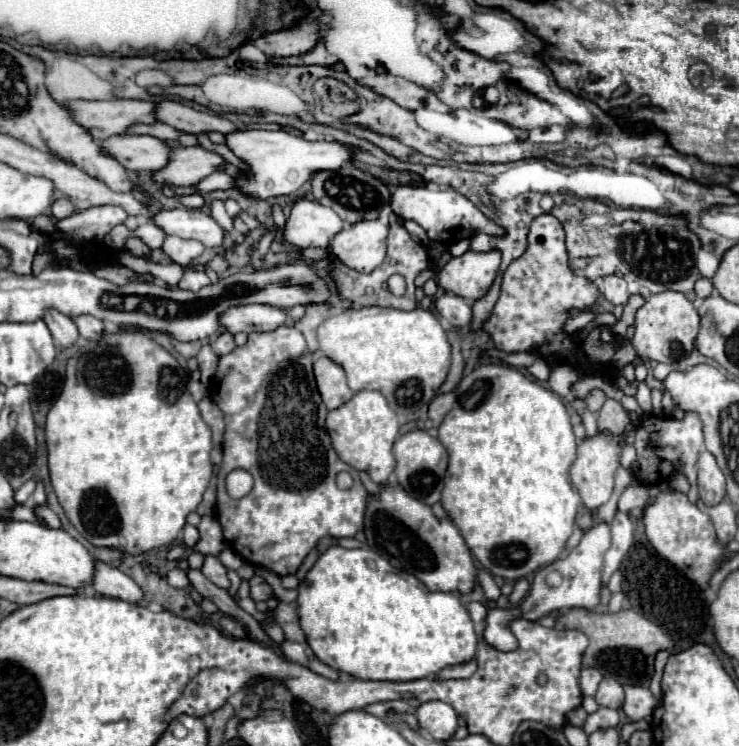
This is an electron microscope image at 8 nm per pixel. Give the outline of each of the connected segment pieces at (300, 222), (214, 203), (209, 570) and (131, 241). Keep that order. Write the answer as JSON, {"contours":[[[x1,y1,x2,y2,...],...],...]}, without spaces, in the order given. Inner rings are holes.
{"contours":[[[301,198,293,204,285,224,285,240,305,250,311,246,327,248,331,238,345,228,345,222,335,210,319,202]],[[211,200,209,208,211,208,211,216,213,216,221,226,225,226,227,230,233,228,233,220,231,220,231,216,227,214,227,210,225,210,225,206,223,206,221,200]],[[205,556,205,562,203,562,203,568,201,568,201,572,213,582,213,584,217,584,219,588,229,588,231,586,231,582,229,582,229,578,227,578,227,568,219,562,219,558,215,558,215,556]],[[135,236,127,238,124,248,133,256,149,256,149,246,141,238,135,238]]]}

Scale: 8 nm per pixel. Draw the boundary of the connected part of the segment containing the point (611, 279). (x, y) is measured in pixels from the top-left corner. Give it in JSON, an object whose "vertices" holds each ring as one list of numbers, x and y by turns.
{"vertices":[[605,276,603,278,603,296,613,304,625,304,629,298,627,282,619,276]]}

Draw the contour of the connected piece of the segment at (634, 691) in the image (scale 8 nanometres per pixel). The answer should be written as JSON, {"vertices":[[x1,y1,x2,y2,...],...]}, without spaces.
{"vertices":[[625,686,625,704,623,710,631,720,643,720,657,708,657,700,651,690,643,686]]}

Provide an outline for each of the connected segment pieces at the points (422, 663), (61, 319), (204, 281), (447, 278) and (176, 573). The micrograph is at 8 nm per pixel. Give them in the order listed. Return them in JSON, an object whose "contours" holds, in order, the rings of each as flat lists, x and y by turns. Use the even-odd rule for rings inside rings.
{"contours":[[[369,547,327,548,299,584,299,618,315,656,327,666,361,680,419,680,475,658,477,634,467,608,451,592,431,592,413,574,393,568]],[[49,310,49,314,45,314,43,320,49,326,55,344,61,344,63,348,69,348,69,346,77,344,79,330,77,330,75,322,69,316,65,316,65,314,57,312,57,310]],[[185,272,183,278,179,280,177,288,181,290,199,290,201,286,209,284,209,276,205,272]],[[497,250,479,254,465,252,463,256,451,258,439,272,437,284,447,292,453,292,465,300,479,300,491,288,497,268,501,264,501,254]],[[173,568,169,574,167,574,167,580,173,588,187,588,191,582,187,578,187,572,183,572,181,568]]]}

